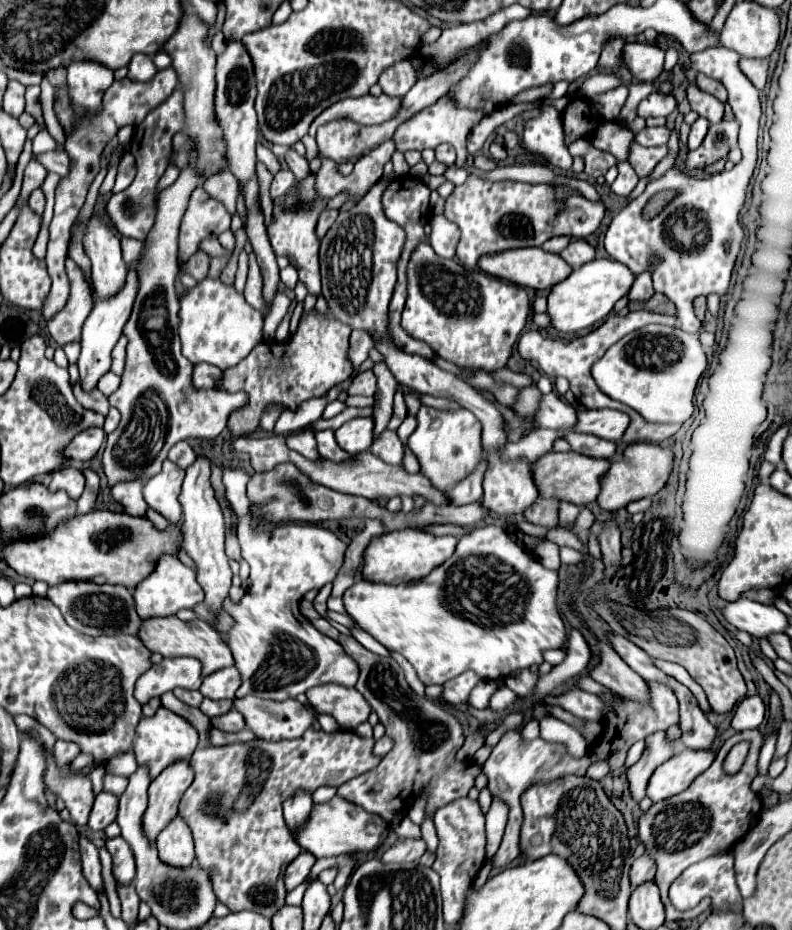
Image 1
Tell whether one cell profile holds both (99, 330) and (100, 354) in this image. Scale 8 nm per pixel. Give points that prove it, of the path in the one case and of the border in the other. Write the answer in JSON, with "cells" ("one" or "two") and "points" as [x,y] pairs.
{"cells":"one","points":[[99,342]]}

